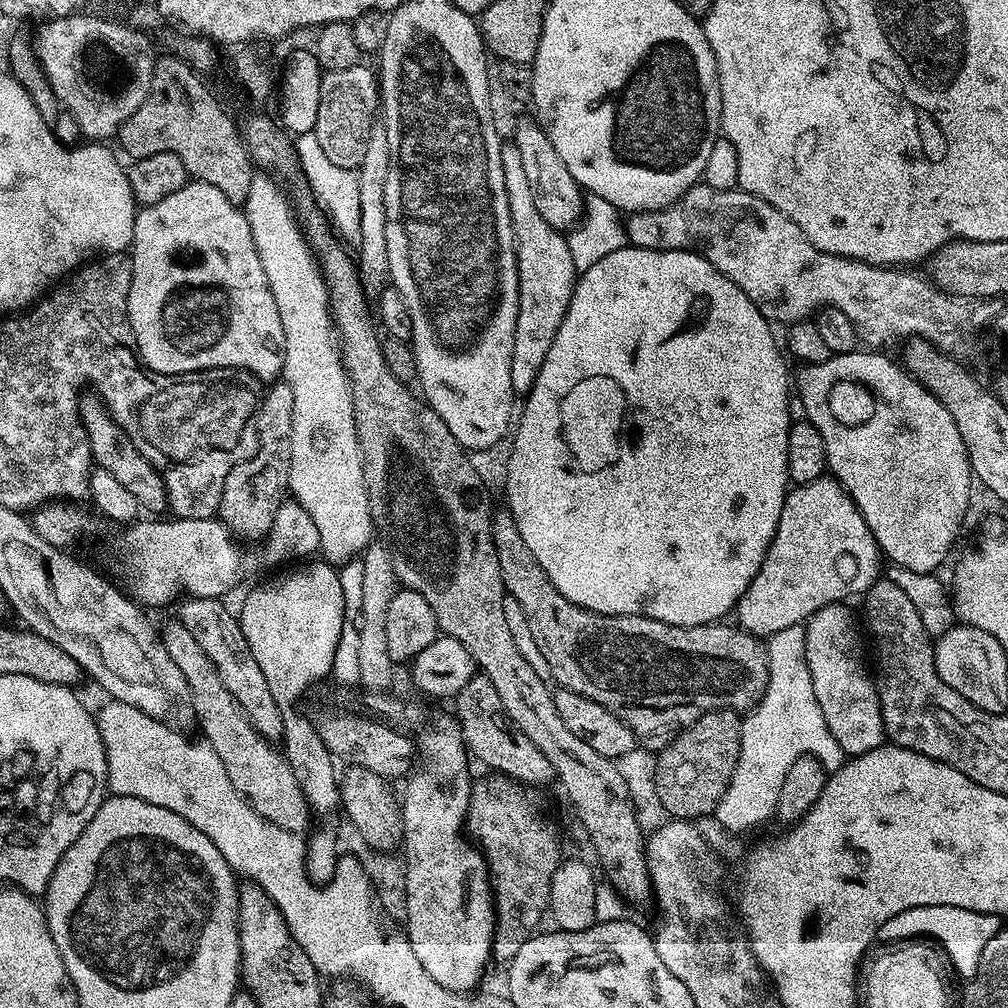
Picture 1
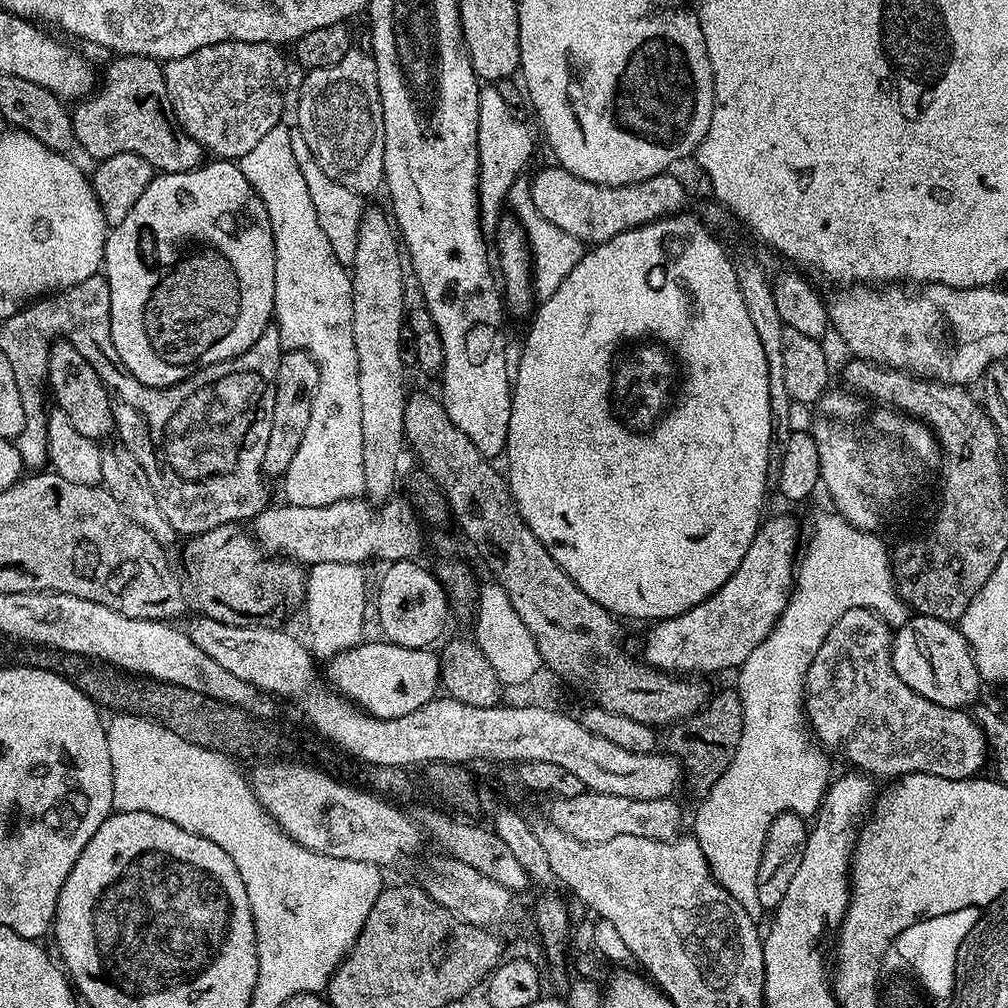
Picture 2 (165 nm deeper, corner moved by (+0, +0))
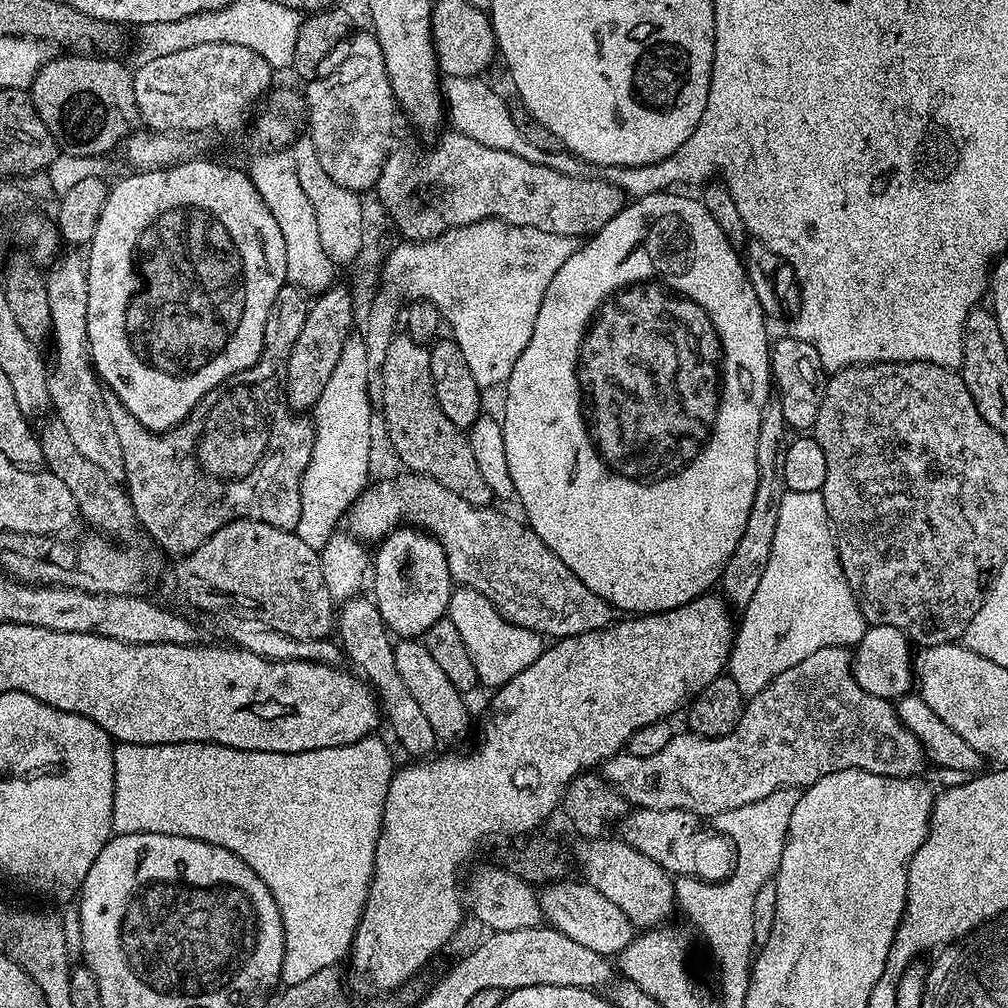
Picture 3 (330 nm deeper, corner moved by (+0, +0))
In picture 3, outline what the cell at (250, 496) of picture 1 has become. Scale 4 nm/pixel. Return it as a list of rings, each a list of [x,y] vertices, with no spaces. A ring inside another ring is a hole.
[[[340,282],[333,283],[309,303],[306,322],[302,322],[298,342],[294,342],[294,350],[290,350],[290,362],[286,362],[284,389],[293,413],[304,414],[315,409],[322,390],[326,390],[326,382],[330,382],[330,374],[334,374],[334,366],[338,366],[342,346],[353,331],[351,328],[352,296]]]

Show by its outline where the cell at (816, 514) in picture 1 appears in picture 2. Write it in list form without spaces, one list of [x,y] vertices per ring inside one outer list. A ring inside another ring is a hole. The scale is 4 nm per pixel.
[[[772,516],[761,523],[760,528],[754,534],[754,542],[750,542],[750,550],[746,550],[746,555],[742,557],[742,562],[738,562],[738,570],[734,570],[734,574],[730,574],[730,578],[726,578],[724,585],[714,594],[710,594],[710,598],[706,598],[702,602],[698,602],[698,606],[694,606],[689,612],[683,612],[677,616],[671,616],[669,620],[658,620],[651,625],[652,628],[648,632],[648,637],[644,640],[644,656],[643,663],[659,668],[660,671],[669,674],[704,674],[700,672],[724,672],[727,668],[732,670],[739,669],[741,664],[746,662],[746,658],[750,658],[750,654],[766,637],[774,630],[774,626],[778,622],[778,618],[786,610],[788,598],[792,594],[792,585],[796,575],[796,565],[798,563],[798,549],[802,544],[802,536],[800,540],[800,528],[796,525],[796,520],[792,516]]]

